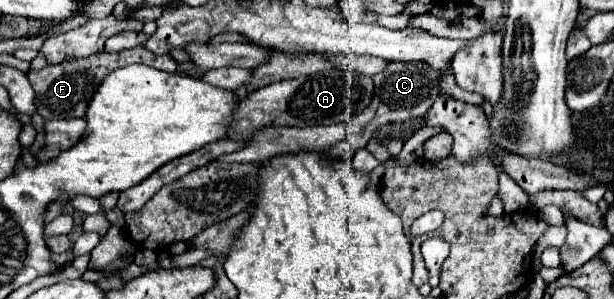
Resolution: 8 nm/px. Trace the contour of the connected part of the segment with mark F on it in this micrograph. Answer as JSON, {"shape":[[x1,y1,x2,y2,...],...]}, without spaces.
{"shape":[[133,47,133,49,125,49,119,53,107,53,107,51,99,51,93,53,89,57,83,59,69,59,57,65,47,65,39,71,29,71,27,79,31,81,33,89,35,89,35,105,37,105,37,113,49,121,49,119,71,119,71,117,85,117,87,107,97,91,97,87,101,85,101,81,115,71,115,67,125,67,131,63,143,63,155,69,163,69,163,71,177,71,177,61,171,59,169,55,155,55,145,47]]}

